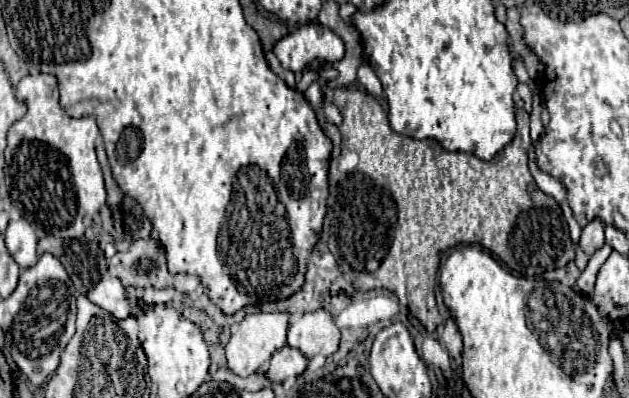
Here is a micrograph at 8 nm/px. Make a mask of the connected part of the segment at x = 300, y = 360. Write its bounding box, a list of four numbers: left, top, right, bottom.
[266,346,310,382]

